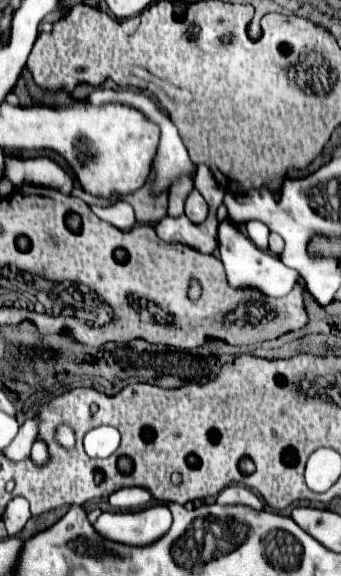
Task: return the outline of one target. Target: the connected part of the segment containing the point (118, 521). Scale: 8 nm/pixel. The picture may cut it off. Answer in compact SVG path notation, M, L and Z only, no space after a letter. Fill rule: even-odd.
M156 504L140 512L102 512L94 528L110 540L144 546L166 534L170 522L172 516L168 504Z

